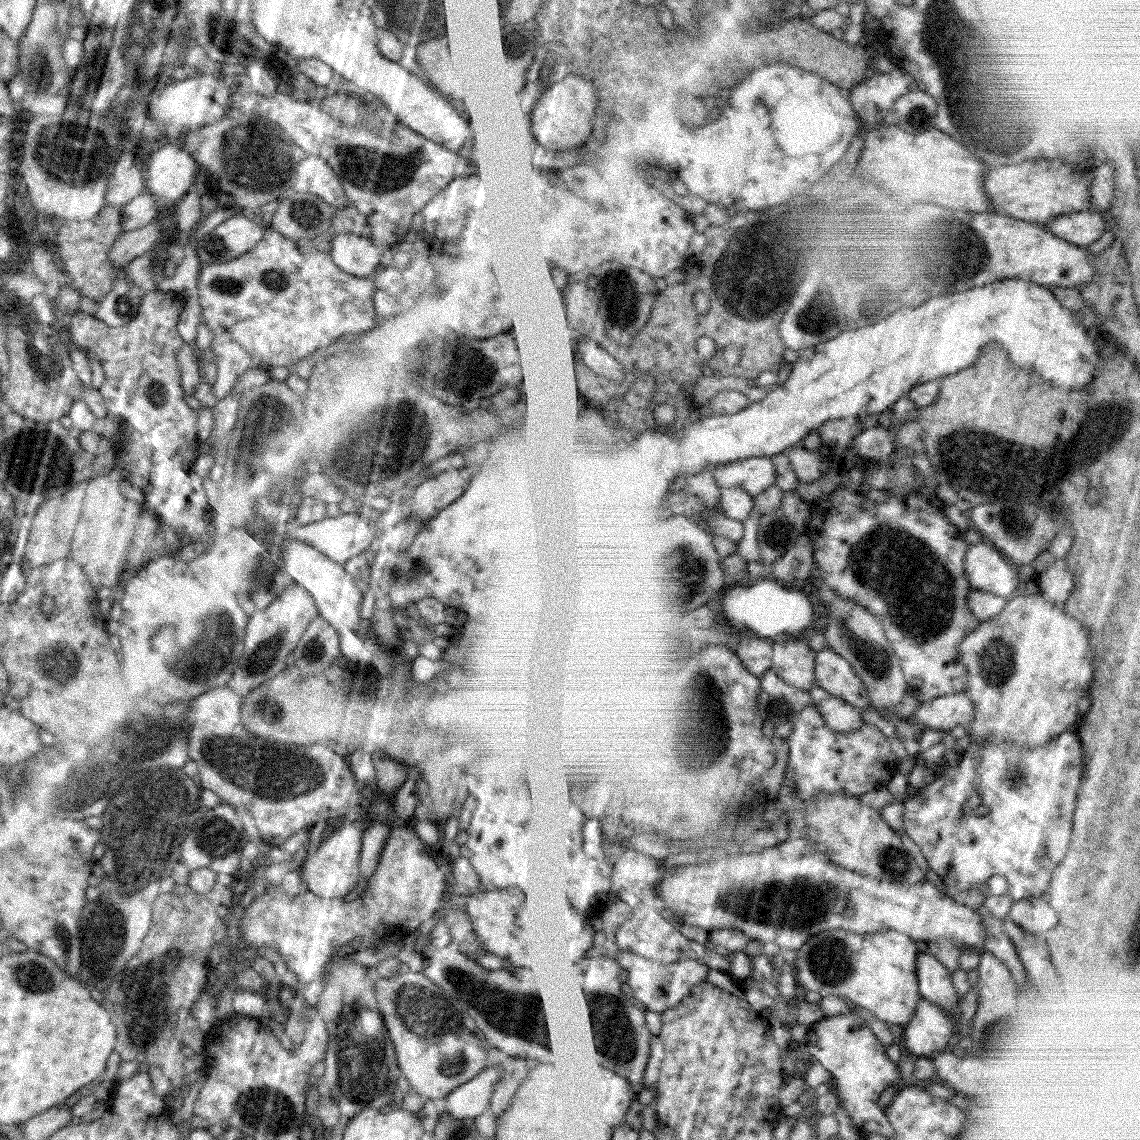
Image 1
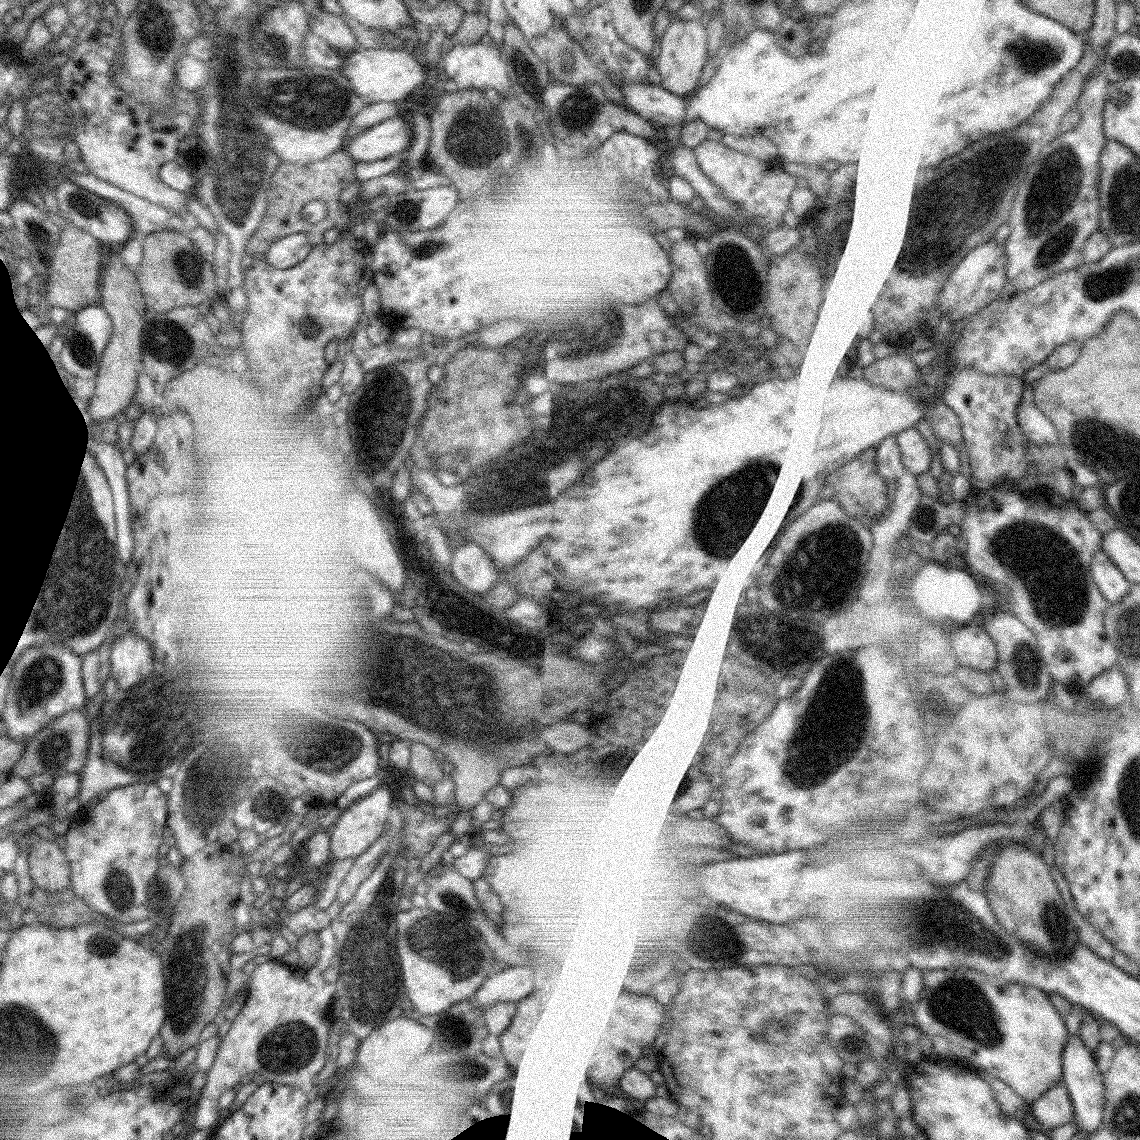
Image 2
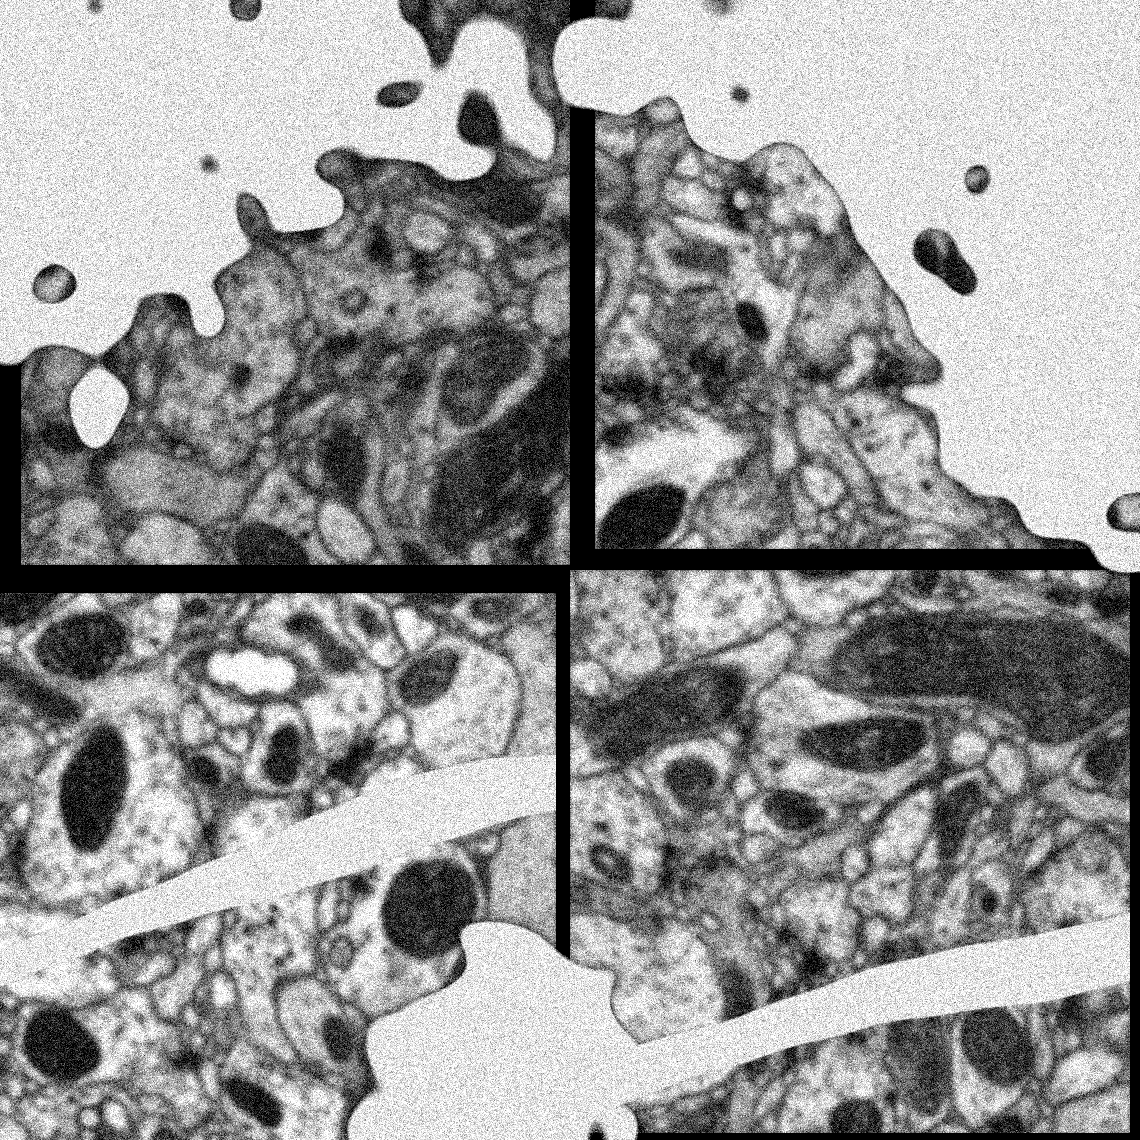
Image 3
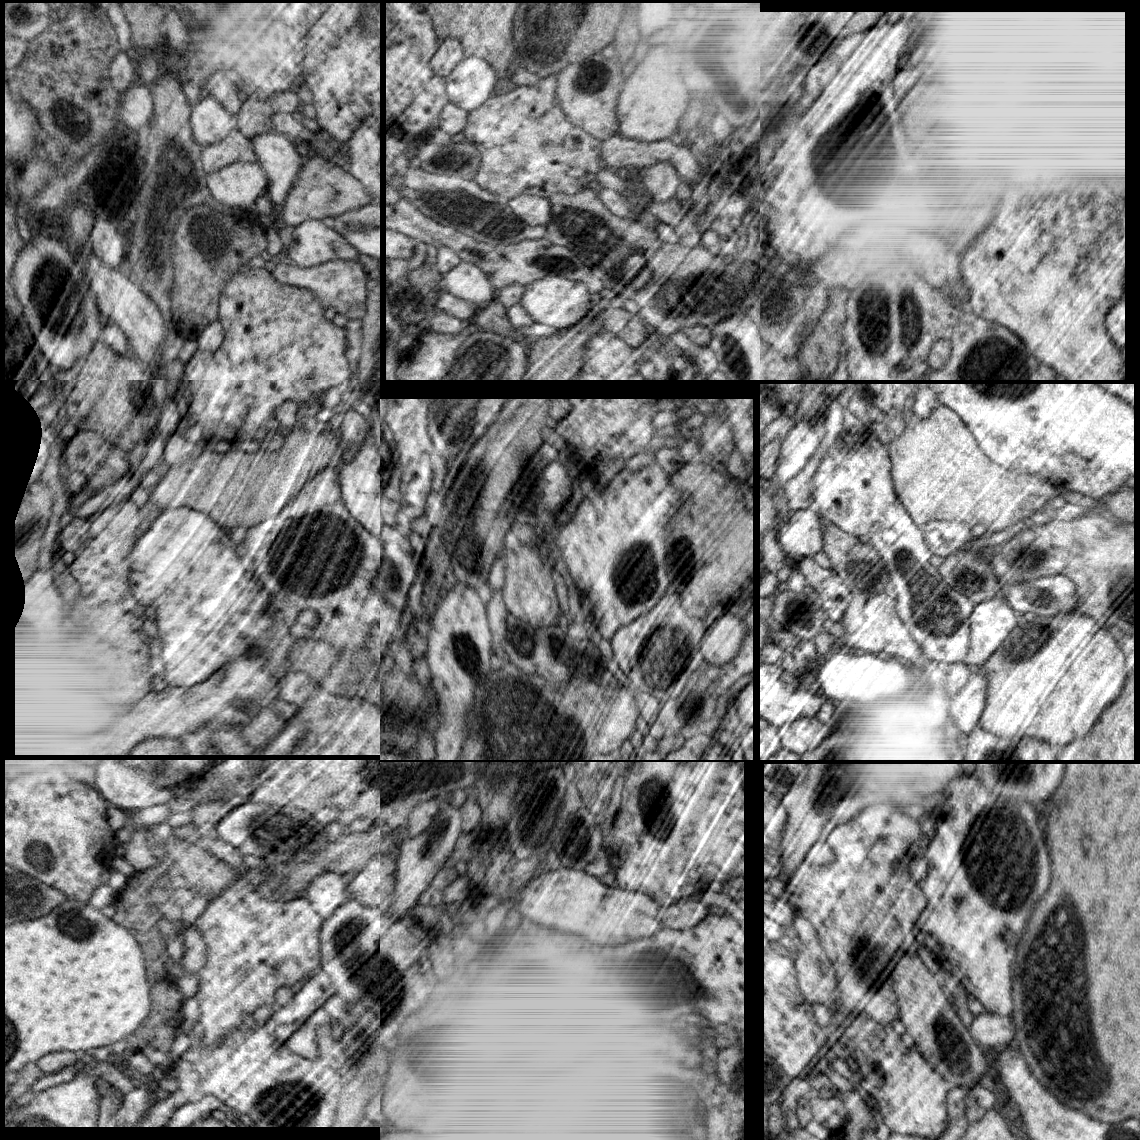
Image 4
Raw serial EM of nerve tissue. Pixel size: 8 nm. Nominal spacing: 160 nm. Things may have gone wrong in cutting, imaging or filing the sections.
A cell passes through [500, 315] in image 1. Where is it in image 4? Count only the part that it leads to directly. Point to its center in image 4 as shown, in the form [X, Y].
[556, 302]

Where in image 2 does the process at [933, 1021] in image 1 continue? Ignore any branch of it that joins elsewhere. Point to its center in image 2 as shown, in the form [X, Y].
[1055, 1109]

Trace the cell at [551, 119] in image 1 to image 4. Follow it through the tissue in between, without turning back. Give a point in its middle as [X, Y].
[652, 105]

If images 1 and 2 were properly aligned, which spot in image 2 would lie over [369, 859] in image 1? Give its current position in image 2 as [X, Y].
[394, 816]

